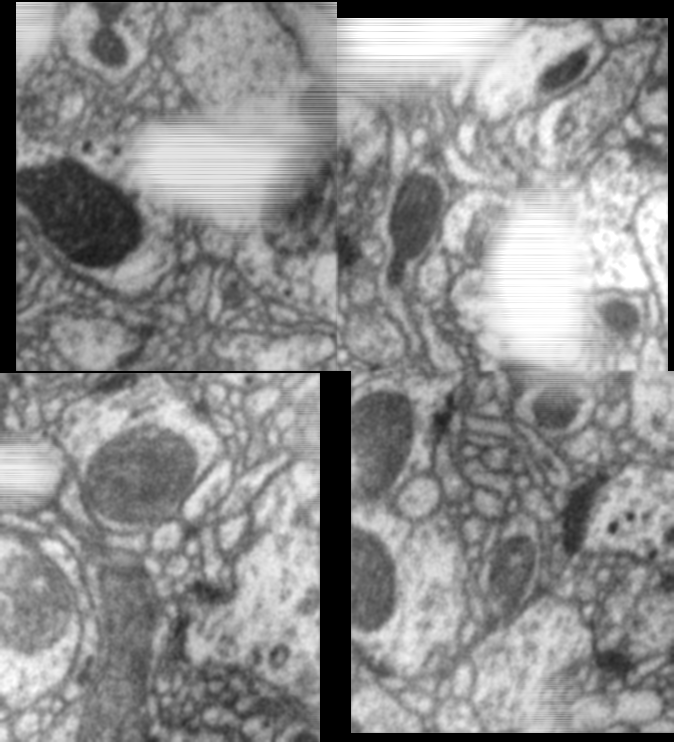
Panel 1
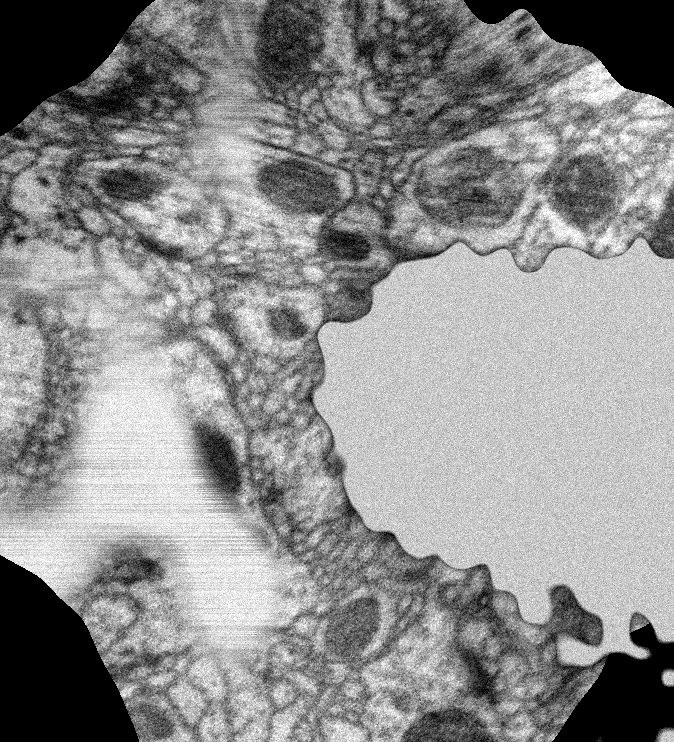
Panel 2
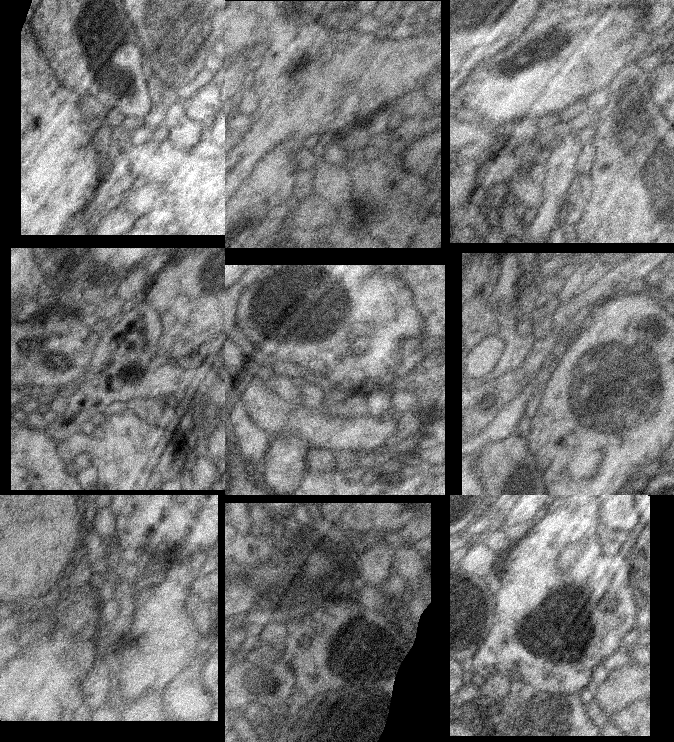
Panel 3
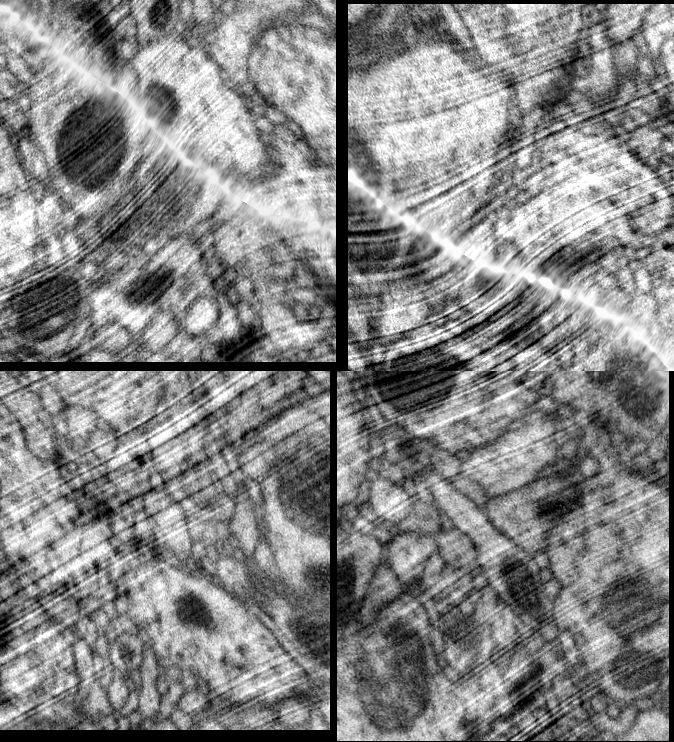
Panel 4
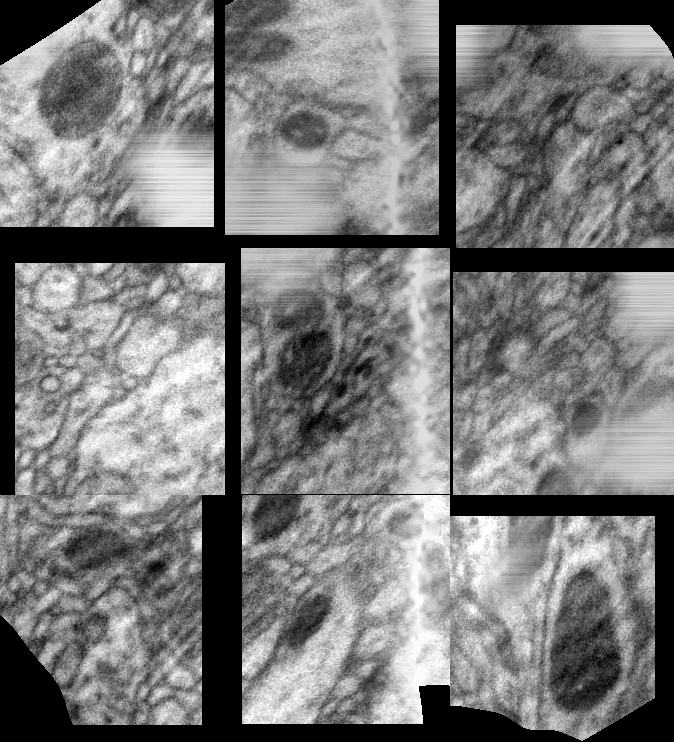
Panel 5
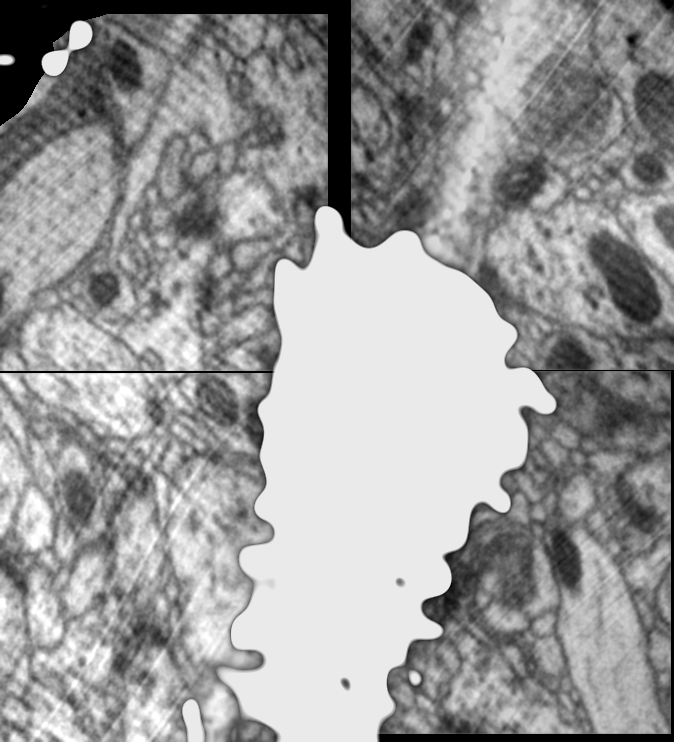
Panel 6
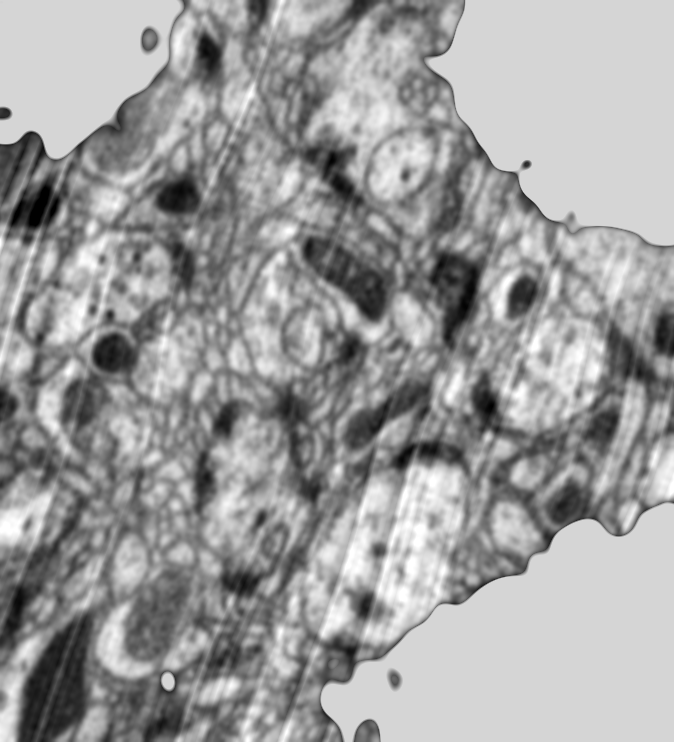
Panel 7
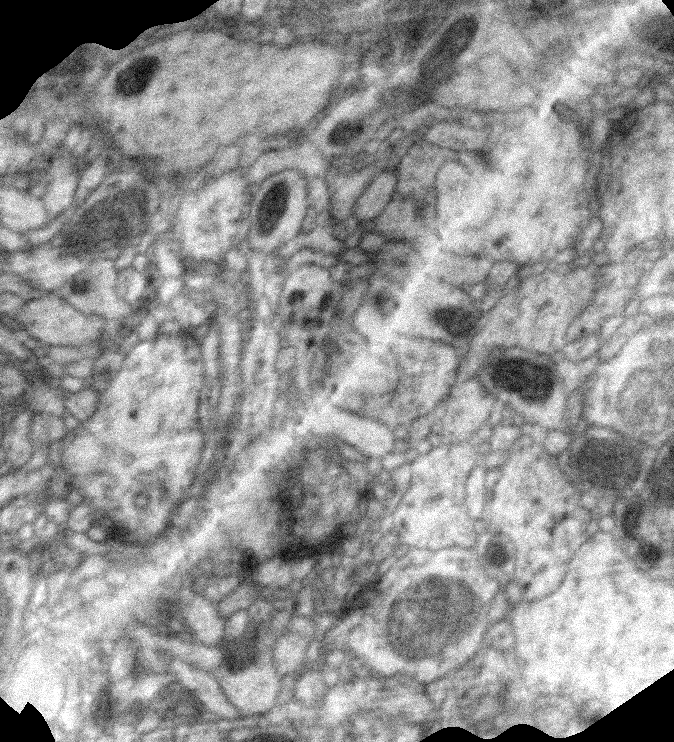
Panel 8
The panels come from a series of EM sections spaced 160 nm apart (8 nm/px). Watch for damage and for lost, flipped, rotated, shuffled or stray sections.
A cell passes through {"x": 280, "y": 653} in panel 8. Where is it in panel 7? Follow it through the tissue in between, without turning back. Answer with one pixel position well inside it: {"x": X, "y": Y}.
{"x": 132, "y": 564}

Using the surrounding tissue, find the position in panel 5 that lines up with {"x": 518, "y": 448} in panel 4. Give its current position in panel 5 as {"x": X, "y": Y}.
{"x": 212, "y": 309}

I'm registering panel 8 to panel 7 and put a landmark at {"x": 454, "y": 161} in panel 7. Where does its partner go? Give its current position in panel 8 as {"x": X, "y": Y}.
{"x": 426, "y": 164}

